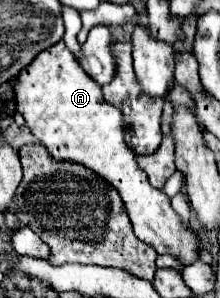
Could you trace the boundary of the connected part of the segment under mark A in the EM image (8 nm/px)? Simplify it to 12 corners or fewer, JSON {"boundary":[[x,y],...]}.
{"boundary":[[63,41],[17,75],[53,159],[119,191],[137,239],[183,265],[199,237],[127,147],[121,111]]}

